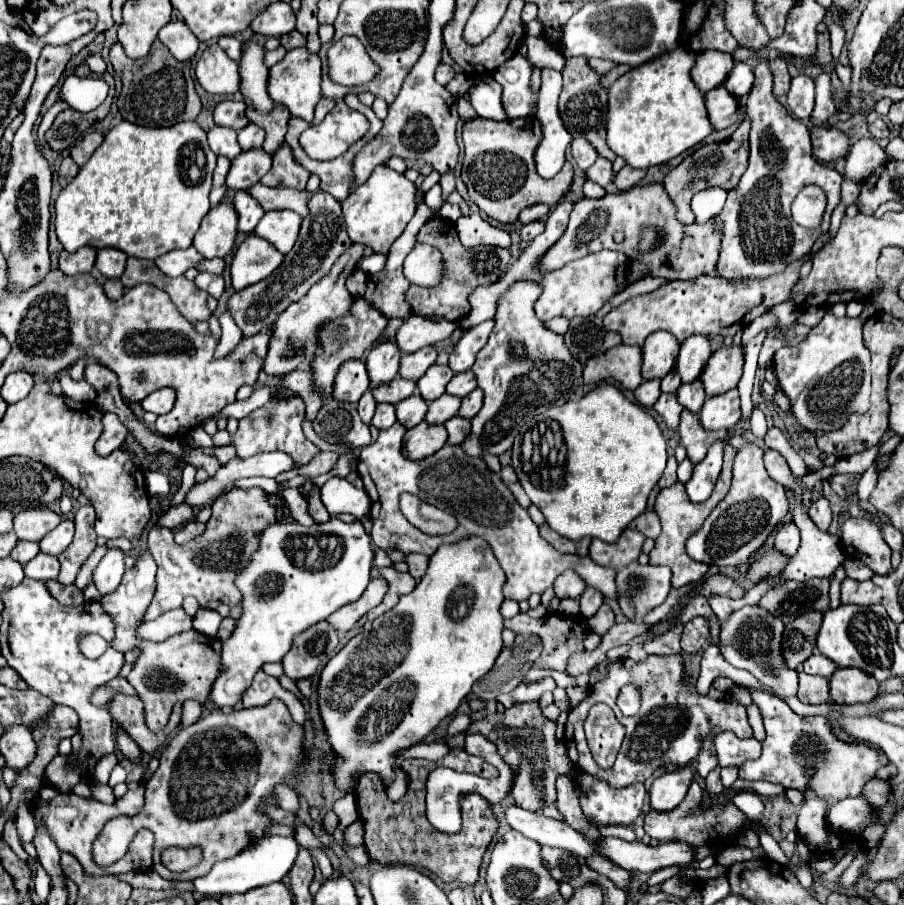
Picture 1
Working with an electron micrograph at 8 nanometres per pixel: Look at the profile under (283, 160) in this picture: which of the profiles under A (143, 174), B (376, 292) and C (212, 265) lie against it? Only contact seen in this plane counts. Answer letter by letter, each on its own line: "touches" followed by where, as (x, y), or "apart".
A: apart
B: apart
C: apart

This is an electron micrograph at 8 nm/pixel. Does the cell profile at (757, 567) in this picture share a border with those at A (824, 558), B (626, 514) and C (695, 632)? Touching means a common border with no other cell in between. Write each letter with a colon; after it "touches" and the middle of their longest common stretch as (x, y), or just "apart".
A: touches (783, 568)
B: apart
C: apart

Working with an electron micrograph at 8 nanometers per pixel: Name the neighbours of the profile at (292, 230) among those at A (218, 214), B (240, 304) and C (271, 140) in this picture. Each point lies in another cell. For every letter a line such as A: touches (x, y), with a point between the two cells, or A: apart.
A: apart
B: touches (297, 237)
C: apart

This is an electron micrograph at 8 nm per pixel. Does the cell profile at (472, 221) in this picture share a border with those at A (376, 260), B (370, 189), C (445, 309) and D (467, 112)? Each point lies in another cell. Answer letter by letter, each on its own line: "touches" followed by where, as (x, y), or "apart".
A: apart
B: apart
C: touches (475, 247)
D: apart

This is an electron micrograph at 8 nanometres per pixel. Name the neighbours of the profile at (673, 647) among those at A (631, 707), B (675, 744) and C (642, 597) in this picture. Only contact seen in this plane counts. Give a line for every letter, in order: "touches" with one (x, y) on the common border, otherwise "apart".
A: apart
B: touches (665, 655)
C: apart

